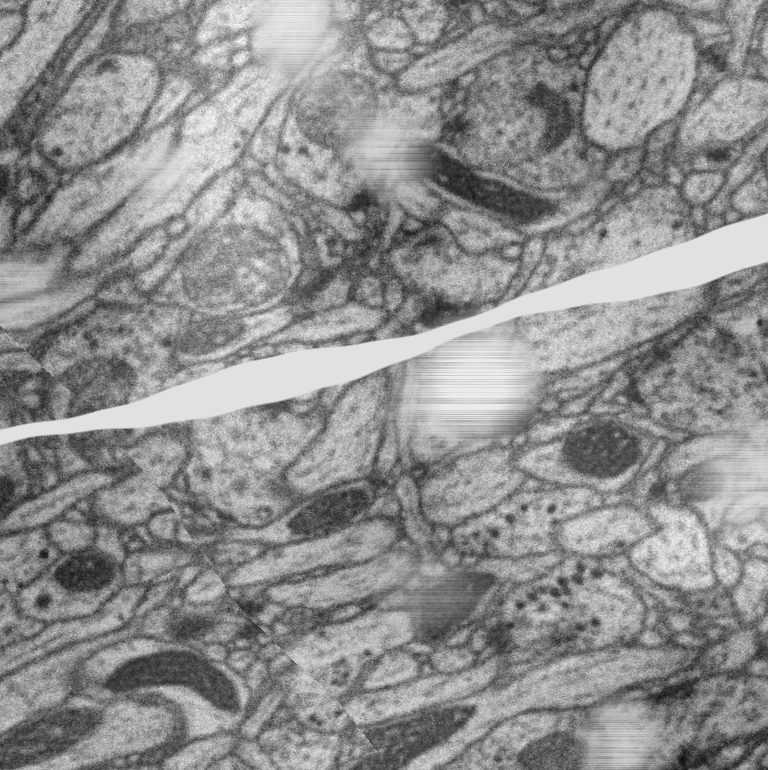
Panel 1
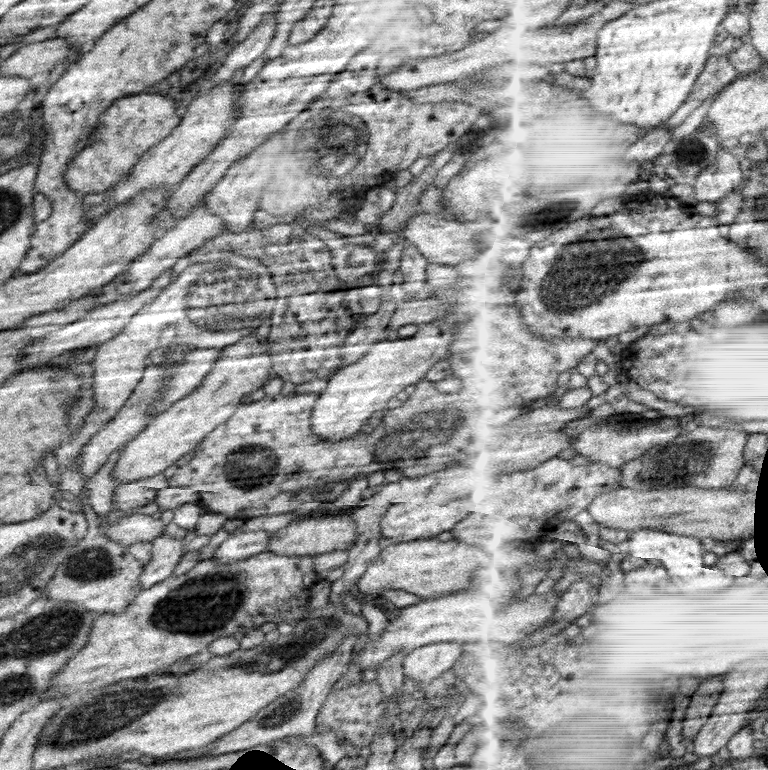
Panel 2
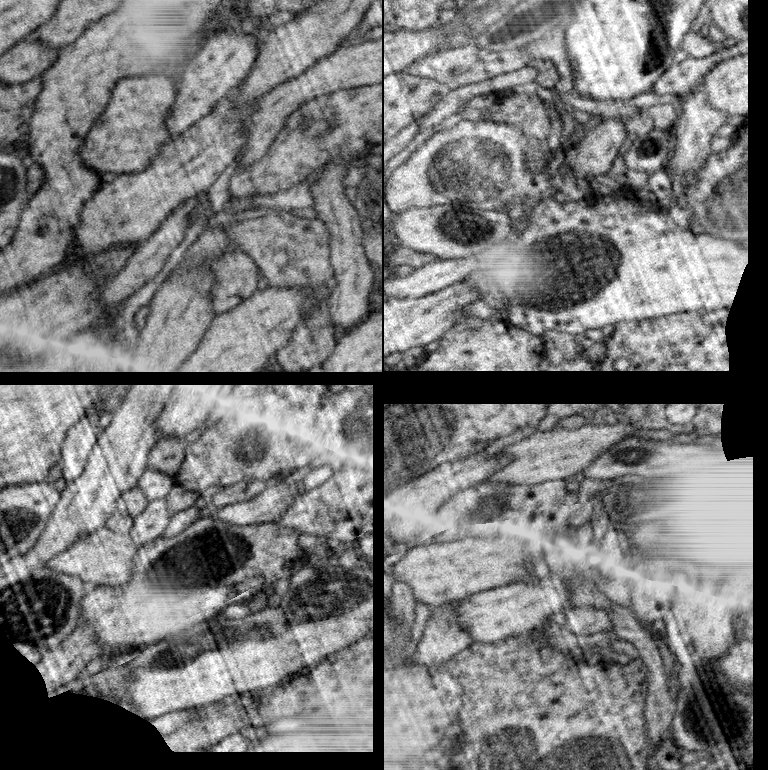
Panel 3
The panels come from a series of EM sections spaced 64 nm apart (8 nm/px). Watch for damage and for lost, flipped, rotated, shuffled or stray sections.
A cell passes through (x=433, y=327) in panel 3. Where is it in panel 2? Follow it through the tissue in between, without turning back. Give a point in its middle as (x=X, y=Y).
(x=356, y=392)

